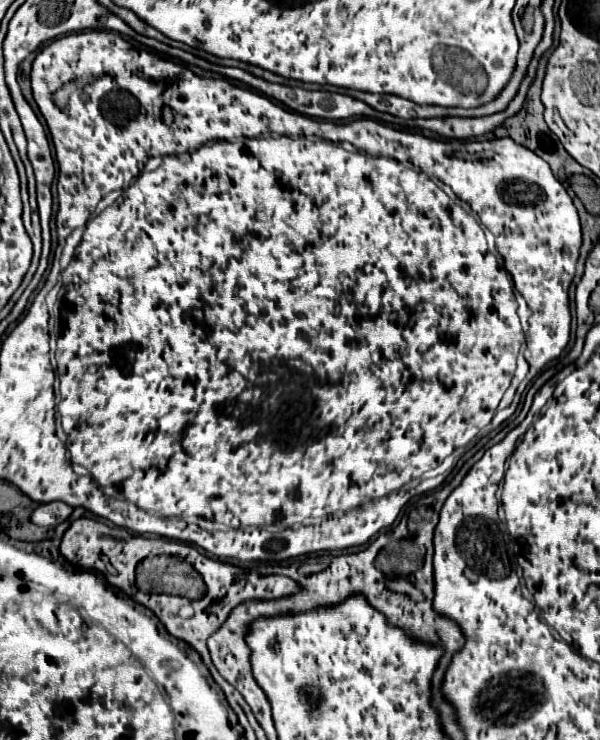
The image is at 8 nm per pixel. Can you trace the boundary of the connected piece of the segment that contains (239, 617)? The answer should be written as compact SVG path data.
M245 604L237 606L231 616L225 620L223 626L215 626L213 624L213 664L219 670L219 674L231 684L235 686L241 696L249 702L251 710L255 716L271 716L271 706L269 700L265 696L265 692L257 686L251 666L249 666L249 646L245 646L245 630L247 630L247 612L245 612Z

